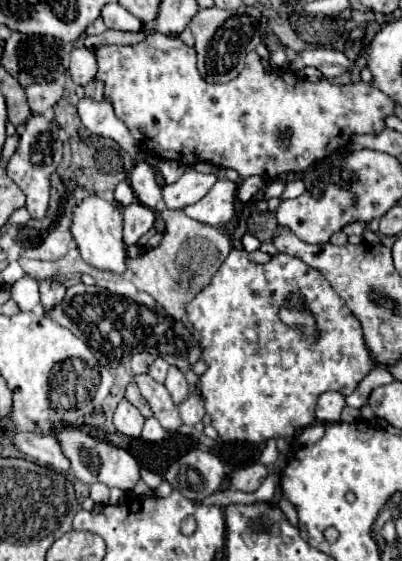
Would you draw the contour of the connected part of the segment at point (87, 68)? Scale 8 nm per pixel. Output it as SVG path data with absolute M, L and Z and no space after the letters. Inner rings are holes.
M86 47L72 49L68 71L70 71L70 77L72 77L74 83L86 87L96 75L96 57L94 57L94 53Z

